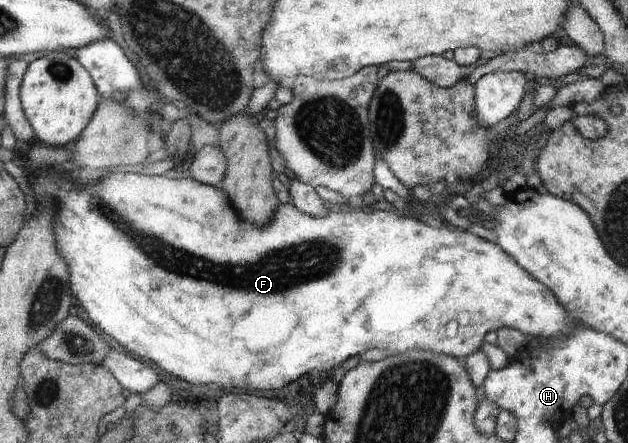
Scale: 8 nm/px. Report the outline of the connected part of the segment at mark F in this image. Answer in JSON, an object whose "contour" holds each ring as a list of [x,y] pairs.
{"contour":[[[18,161],[18,166],[22,166],[29,172],[30,176],[30,184],[32,189],[32,196],[34,196],[34,200],[36,202],[36,206],[38,205],[46,205],[49,201],[51,201],[51,205],[49,208],[53,211],[53,235],[55,236],[55,247],[57,253],[60,255],[62,261],[65,262],[69,272],[69,287],[72,291],[74,296],[74,301],[77,306],[82,306],[84,308],[84,312],[88,314],[90,320],[92,320],[93,324],[98,326],[102,332],[106,332],[108,336],[112,336],[114,340],[117,340],[124,346],[128,353],[136,354],[136,356],[144,356],[147,360],[152,360],[155,362],[160,368],[163,368],[168,372],[168,374],[174,374],[174,376],[178,376],[182,380],[186,380],[186,382],[190,382],[190,384],[216,384],[218,388],[224,388],[224,390],[228,390],[228,388],[234,388],[234,390],[239,390],[247,388],[250,390],[280,390],[284,388],[287,384],[298,380],[301,376],[304,376],[306,373],[310,372],[314,368],[314,370],[319,370],[319,372],[328,372],[328,370],[332,370],[332,368],[340,367],[341,364],[344,364],[348,358],[352,358],[355,356],[360,356],[360,354],[364,354],[366,350],[370,350],[370,348],[384,348],[384,350],[390,350],[392,352],[392,348],[394,348],[394,352],[396,354],[400,354],[400,352],[406,352],[408,348],[412,350],[412,348],[422,349],[422,350],[429,350],[435,352],[436,354],[445,354],[449,357],[454,357],[459,360],[459,358],[468,356],[473,352],[481,349],[481,346],[484,341],[484,335],[491,330],[498,330],[500,327],[512,327],[515,329],[520,330],[523,332],[527,337],[532,338],[548,338],[548,337],[555,337],[556,335],[562,334],[564,331],[568,329],[573,329],[574,327],[582,327],[582,324],[578,323],[573,317],[571,317],[565,310],[564,307],[557,301],[557,298],[552,294],[552,291],[549,288],[546,288],[541,282],[538,282],[535,278],[532,278],[517,262],[512,258],[509,254],[506,254],[497,243],[491,243],[490,241],[485,241],[482,237],[476,236],[471,232],[464,231],[456,227],[455,230],[450,230],[450,228],[446,228],[443,226],[442,228],[432,228],[422,221],[418,221],[414,218],[406,217],[406,216],[398,216],[393,211],[370,211],[367,209],[351,209],[350,212],[330,212],[327,211],[322,216],[318,217],[311,217],[303,212],[300,212],[292,203],[290,204],[279,204],[277,209],[274,211],[274,214],[271,216],[268,224],[265,224],[263,227],[260,225],[255,225],[246,219],[243,219],[239,214],[238,211],[232,206],[232,203],[229,201],[227,194],[224,192],[224,189],[221,189],[219,186],[215,187],[212,185],[205,185],[201,182],[198,182],[194,179],[169,179],[167,177],[158,176],[158,175],[143,175],[141,173],[108,173],[106,176],[103,176],[101,179],[96,179],[91,185],[80,187],[70,178],[66,177],[66,172],[57,173],[49,171],[48,169],[53,166],[45,166],[41,165],[30,165],[25,166],[25,162]]]}

